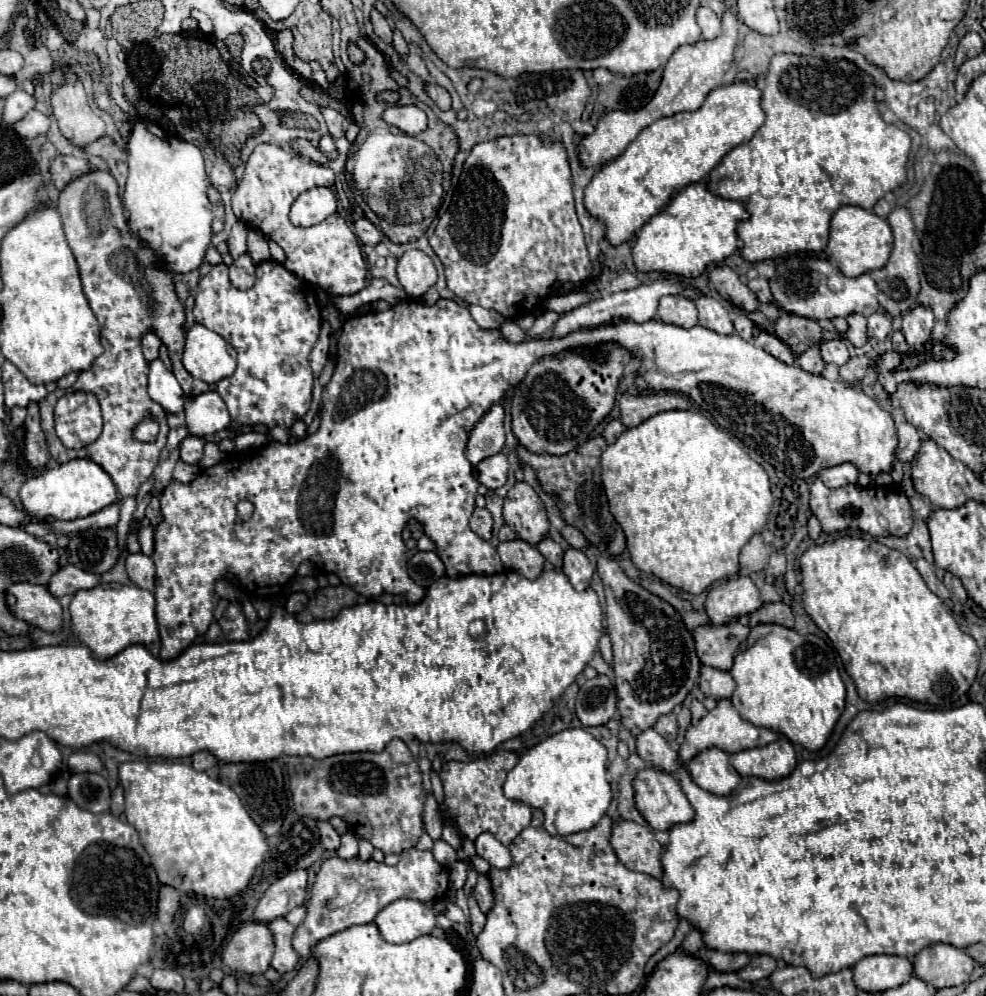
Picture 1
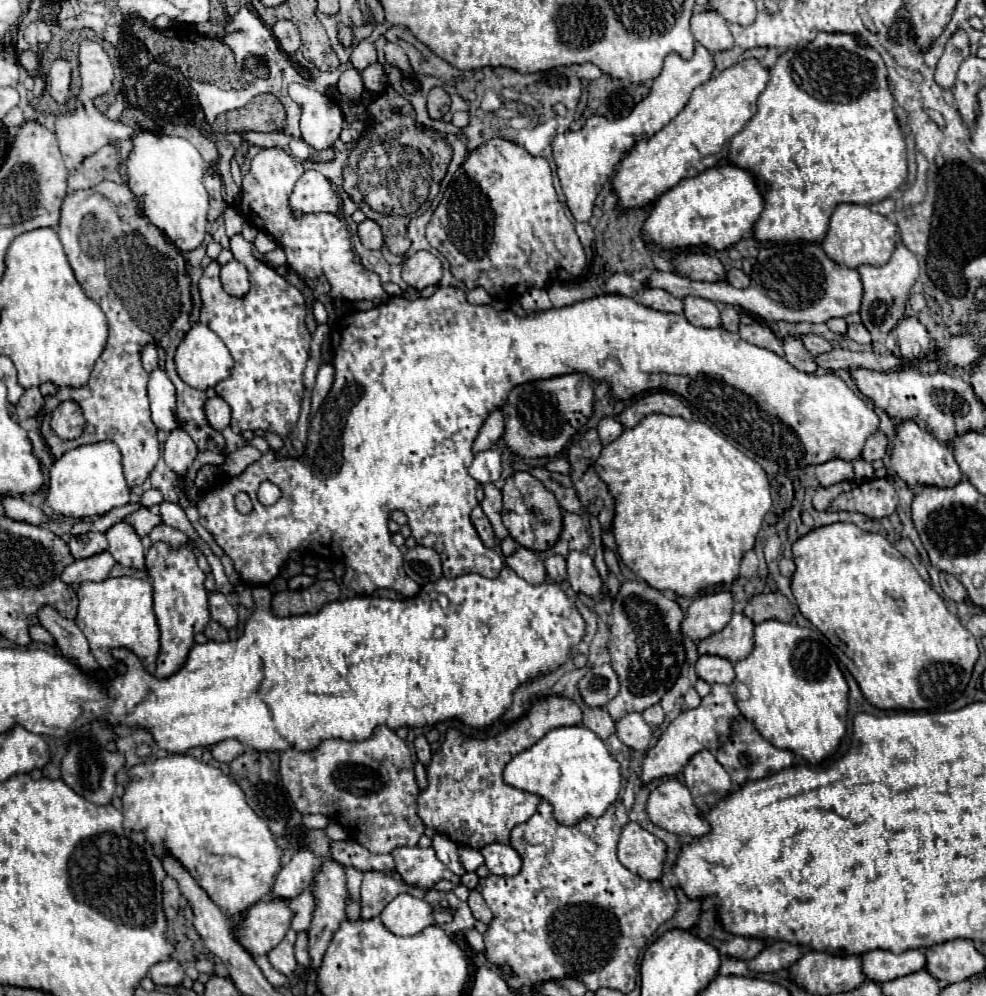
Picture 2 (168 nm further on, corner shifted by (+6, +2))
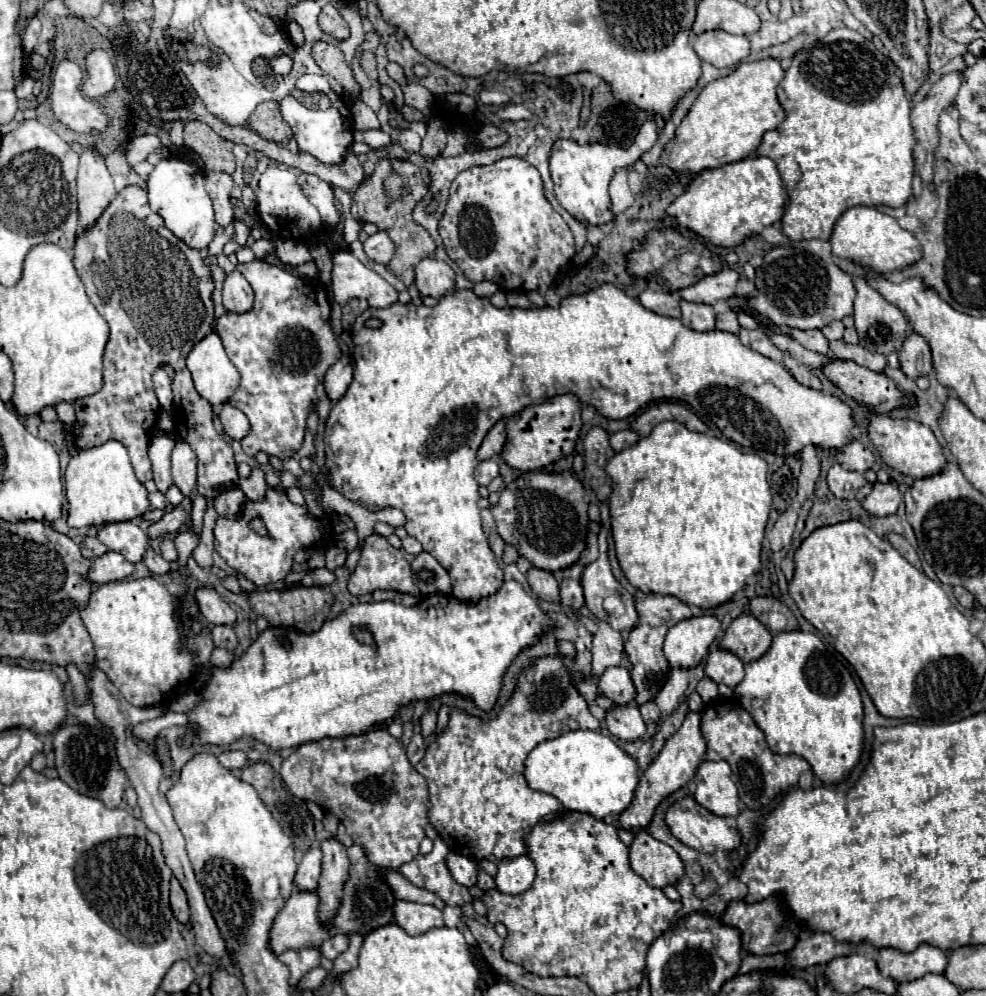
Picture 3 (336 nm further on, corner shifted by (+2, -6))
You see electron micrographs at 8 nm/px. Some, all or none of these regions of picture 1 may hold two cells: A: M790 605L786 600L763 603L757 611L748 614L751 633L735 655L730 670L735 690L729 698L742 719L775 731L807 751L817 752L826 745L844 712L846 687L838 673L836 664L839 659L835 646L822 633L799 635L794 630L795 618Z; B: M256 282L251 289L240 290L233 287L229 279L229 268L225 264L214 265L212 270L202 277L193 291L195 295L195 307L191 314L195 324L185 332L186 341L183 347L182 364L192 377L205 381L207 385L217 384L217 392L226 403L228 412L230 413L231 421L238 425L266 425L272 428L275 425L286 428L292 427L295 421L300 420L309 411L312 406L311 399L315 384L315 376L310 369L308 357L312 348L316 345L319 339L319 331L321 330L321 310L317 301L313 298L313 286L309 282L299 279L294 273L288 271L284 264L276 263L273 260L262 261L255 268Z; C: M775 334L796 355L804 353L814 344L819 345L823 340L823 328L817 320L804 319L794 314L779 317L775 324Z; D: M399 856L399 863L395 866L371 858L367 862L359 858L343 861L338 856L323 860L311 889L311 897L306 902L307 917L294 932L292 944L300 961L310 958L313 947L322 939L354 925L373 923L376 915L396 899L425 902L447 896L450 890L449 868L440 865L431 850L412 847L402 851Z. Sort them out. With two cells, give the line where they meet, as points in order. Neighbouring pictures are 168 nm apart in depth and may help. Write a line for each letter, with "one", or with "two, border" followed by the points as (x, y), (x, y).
A: two, border (751, 628), (763, 623), (776, 623), (793, 628)
B: two, border (195, 323), (203, 324), (217, 332), (236, 352), (235, 369), (229, 376), (216, 383)
C: one
D: one

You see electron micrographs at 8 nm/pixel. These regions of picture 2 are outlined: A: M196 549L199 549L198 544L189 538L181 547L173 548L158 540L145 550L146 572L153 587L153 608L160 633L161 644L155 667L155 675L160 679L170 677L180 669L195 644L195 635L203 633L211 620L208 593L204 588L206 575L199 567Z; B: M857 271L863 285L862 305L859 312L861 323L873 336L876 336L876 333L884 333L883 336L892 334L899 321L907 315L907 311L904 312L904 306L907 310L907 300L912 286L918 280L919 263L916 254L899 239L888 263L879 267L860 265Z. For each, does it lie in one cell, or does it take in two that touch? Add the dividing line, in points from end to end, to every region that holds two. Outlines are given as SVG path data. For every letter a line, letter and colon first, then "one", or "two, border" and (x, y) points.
A: one
B: one

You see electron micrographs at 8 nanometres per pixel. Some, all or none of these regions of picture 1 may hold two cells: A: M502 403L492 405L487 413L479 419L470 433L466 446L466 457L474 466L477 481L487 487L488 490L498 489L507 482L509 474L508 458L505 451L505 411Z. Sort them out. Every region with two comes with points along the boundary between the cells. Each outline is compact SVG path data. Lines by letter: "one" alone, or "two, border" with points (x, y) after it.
A: two, border (504, 451), (486, 456), (474, 466)

